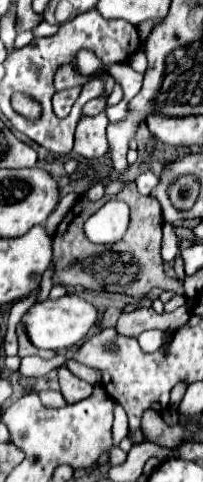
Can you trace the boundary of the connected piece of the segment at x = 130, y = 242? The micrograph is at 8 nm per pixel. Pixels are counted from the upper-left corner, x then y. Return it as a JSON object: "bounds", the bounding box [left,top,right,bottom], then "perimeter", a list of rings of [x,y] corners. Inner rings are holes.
{"bounds":[54,183,185,296],"perimeter":[[[130,183],[116,199],[128,203],[130,207],[130,227],[122,241],[112,245],[112,251],[94,251],[94,243],[90,243],[84,235],[84,221],[94,215],[106,197],[92,203],[84,195],[74,203],[68,215],[62,219],[54,233],[54,283],[62,285],[80,285],[92,291],[112,291],[112,293],[126,293],[126,295],[148,295],[154,287],[167,291],[174,291],[177,295],[185,296],[182,282],[168,277],[164,273],[164,261],[160,257],[160,243],[162,243],[162,213],[158,201],[152,197],[144,197],[136,191],[136,185]]]}

